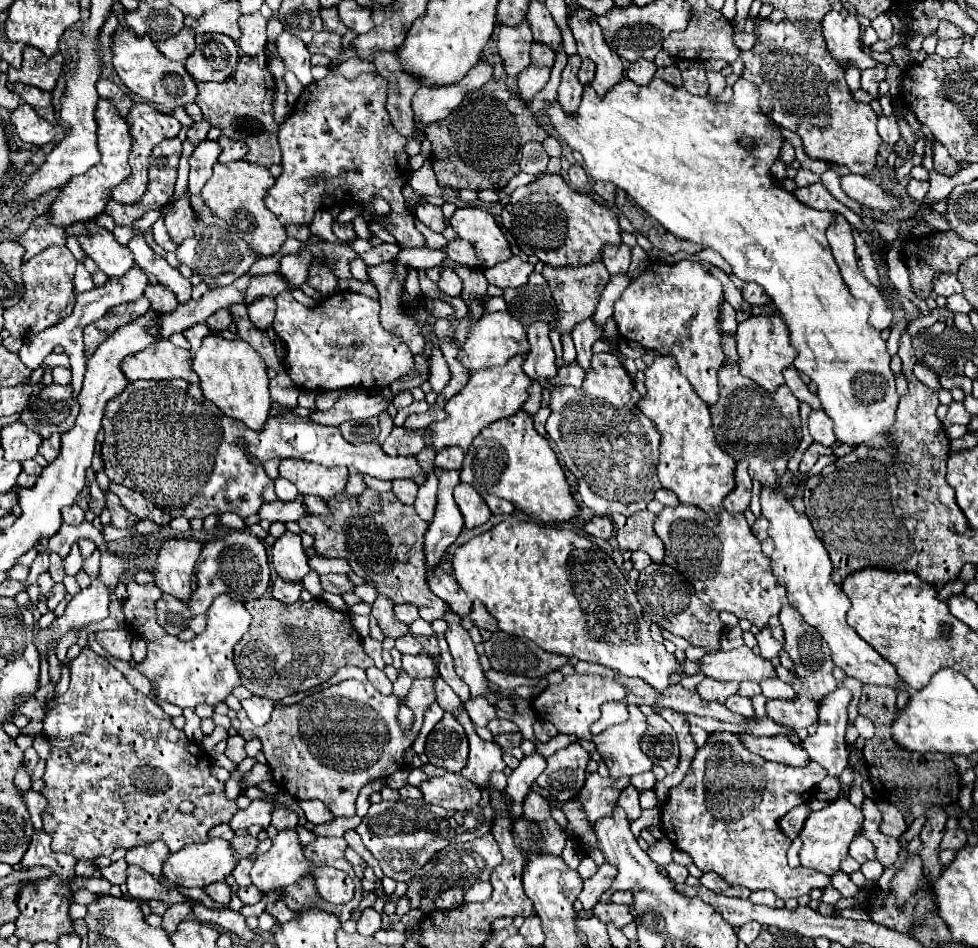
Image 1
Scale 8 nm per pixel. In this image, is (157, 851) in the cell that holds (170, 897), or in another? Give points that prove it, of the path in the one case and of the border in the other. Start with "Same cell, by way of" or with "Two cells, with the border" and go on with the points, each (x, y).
Two cells, with the border (129, 865), (139, 866), (144, 872), (151, 874), (158, 882), (163, 883), (169, 889), (179, 889)

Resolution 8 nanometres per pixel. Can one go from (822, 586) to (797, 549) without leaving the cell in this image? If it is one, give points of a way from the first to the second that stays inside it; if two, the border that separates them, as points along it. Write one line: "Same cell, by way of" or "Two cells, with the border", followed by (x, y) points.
Same cell, by way of (823, 568)

